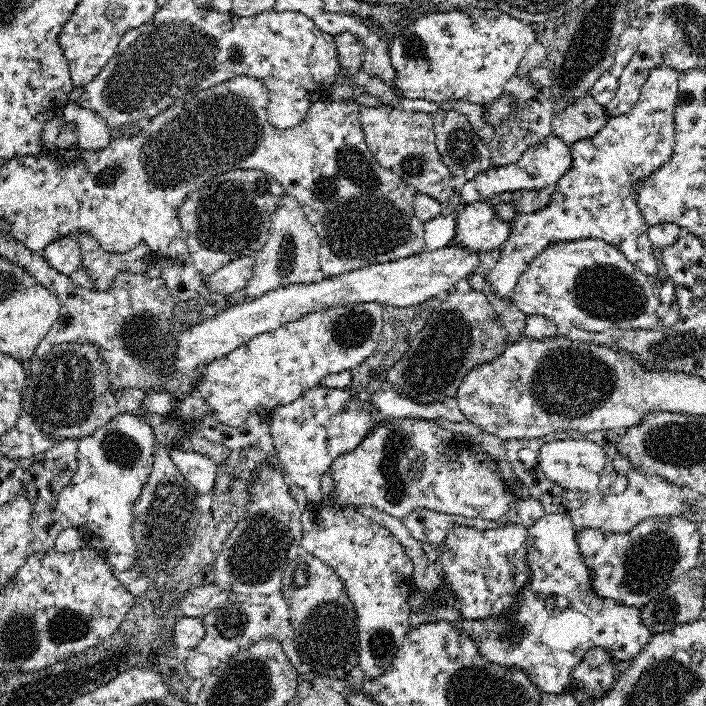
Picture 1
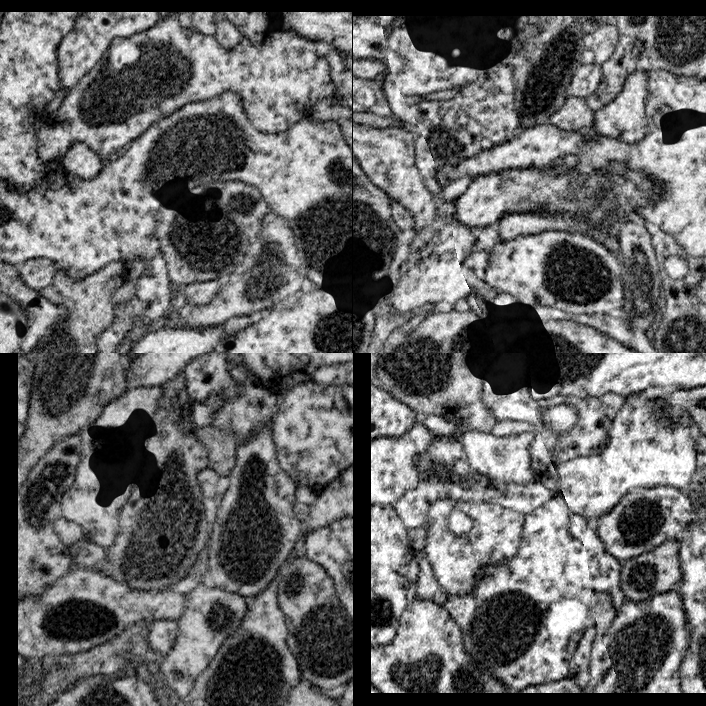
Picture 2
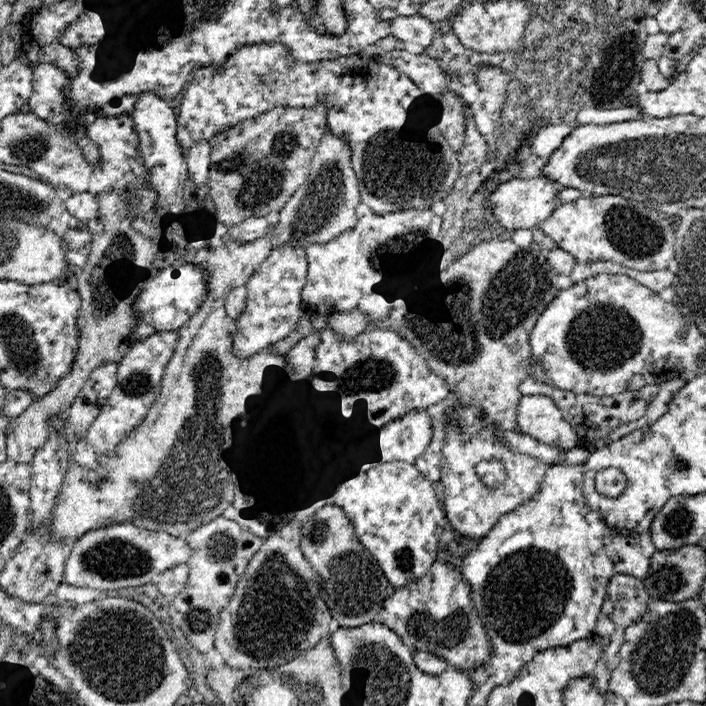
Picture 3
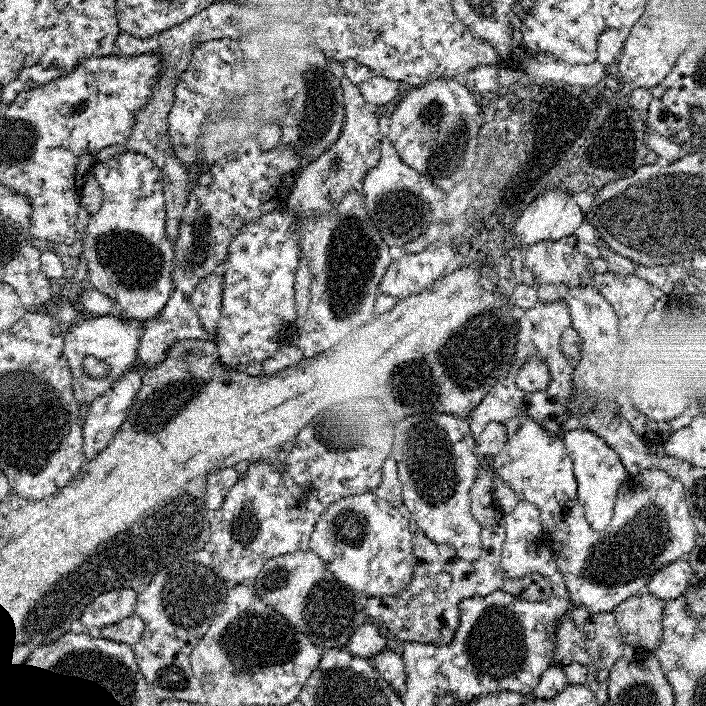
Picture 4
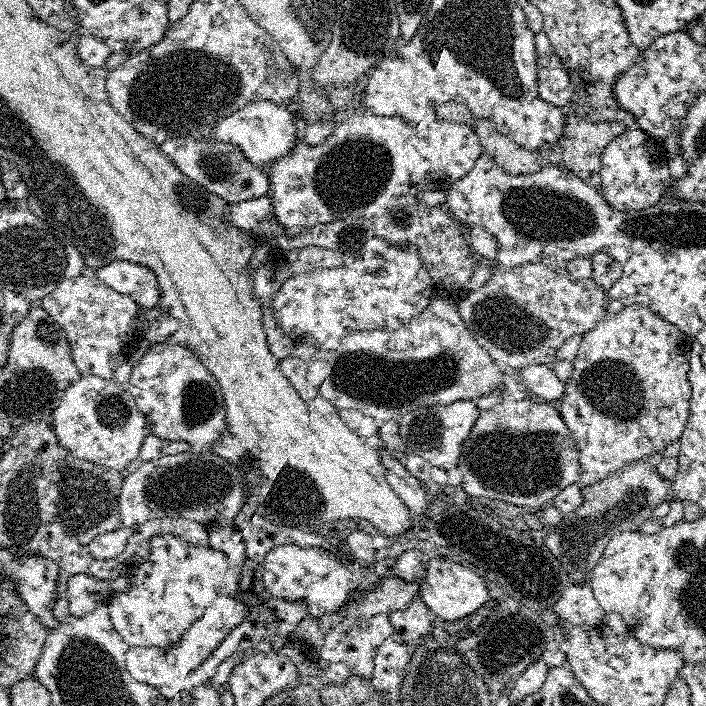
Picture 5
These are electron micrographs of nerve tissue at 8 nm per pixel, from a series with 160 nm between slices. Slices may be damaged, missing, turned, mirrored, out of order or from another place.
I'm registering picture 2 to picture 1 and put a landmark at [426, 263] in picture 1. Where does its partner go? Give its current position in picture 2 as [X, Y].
[408, 281]

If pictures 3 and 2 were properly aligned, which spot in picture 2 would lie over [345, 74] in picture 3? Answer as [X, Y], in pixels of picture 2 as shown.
[288, 142]

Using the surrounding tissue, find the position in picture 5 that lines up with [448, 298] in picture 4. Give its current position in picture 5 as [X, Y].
[349, 475]

